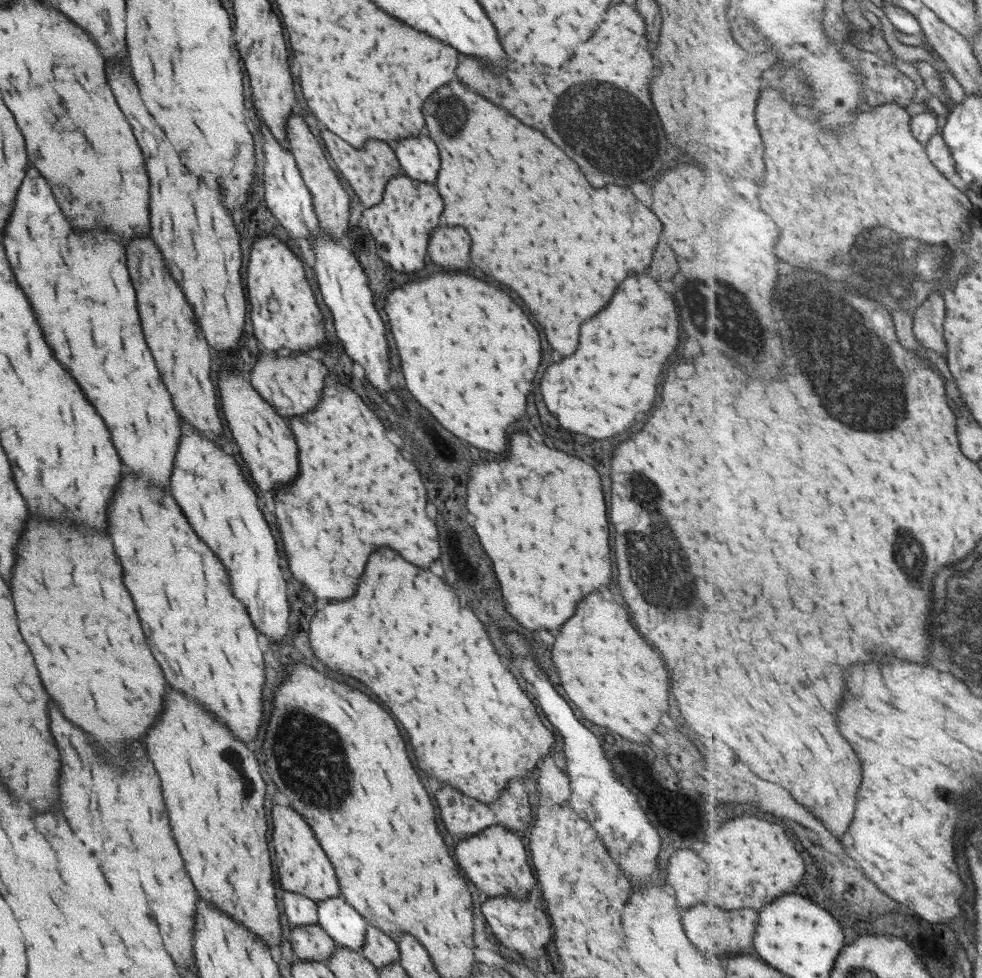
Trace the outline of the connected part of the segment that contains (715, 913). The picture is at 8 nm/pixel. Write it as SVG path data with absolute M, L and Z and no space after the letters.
M692 906L682 914L682 924L688 940L702 954L720 954L720 952L750 952L754 948L754 938L758 930L760 914L752 908L744 910L724 910L720 906Z

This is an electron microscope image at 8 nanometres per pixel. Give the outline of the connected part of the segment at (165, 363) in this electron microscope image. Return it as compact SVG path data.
M148 234L150 238L134 238L134 242L128 246L128 270L130 270L130 276L132 276L132 284L134 284L134 288L138 290L136 292L136 298L138 298L138 308L141 327L145 336L145 341L149 346L151 355L155 360L155 365L158 367L161 379L163 383L166 385L168 392L170 393L173 405L175 406L175 411L181 416L181 418L186 418L187 422L191 423L191 426L195 426L206 438L211 438L215 444L220 444L220 436L222 434L222 422L220 421L220 414L218 413L218 406L216 406L216 390L214 390L214 386L212 385L212 381L210 381L210 360L212 360L212 356L210 356L210 347L206 342L204 333L200 330L200 327L197 325L197 321L195 320L195 314L192 310L192 307L188 304L187 298L184 296L183 290L178 287L174 278L169 274L167 266L165 265L162 253L160 249L156 246L156 243L151 238L151 235Z

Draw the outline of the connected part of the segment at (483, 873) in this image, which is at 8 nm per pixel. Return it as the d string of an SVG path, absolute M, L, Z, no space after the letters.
M497 823L474 833L468 840L462 840L456 846L456 860L464 874L487 898L501 895L524 898L536 886L537 880L528 865L528 856L522 840L521 834L507 830L506 826Z

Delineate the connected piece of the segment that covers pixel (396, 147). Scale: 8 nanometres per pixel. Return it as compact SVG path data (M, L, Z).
M428 136L401 138L393 143L393 151L404 174L417 181L436 182L440 156L436 144Z

